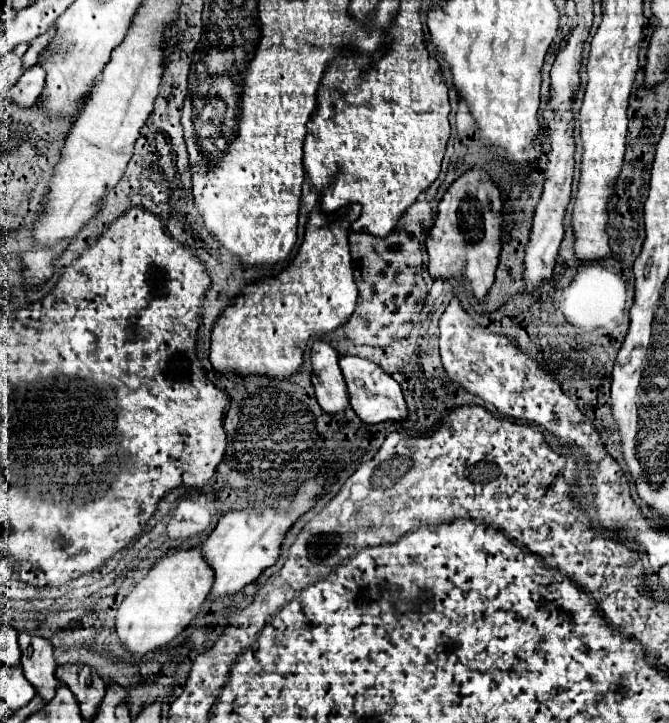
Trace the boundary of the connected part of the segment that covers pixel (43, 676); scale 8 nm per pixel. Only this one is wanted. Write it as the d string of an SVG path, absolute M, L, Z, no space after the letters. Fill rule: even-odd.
M20 633L20 651L22 651L20 663L26 679L34 685L36 693L44 701L54 699L58 679L54 675L56 661L54 661L52 643L48 639L42 639L30 633Z

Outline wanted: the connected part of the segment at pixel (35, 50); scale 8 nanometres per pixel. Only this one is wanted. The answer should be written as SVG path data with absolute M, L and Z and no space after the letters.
M52 27L44 35L41 35L32 41L29 49L22 57L23 70L27 70L38 63L39 56L54 38L56 30Z

